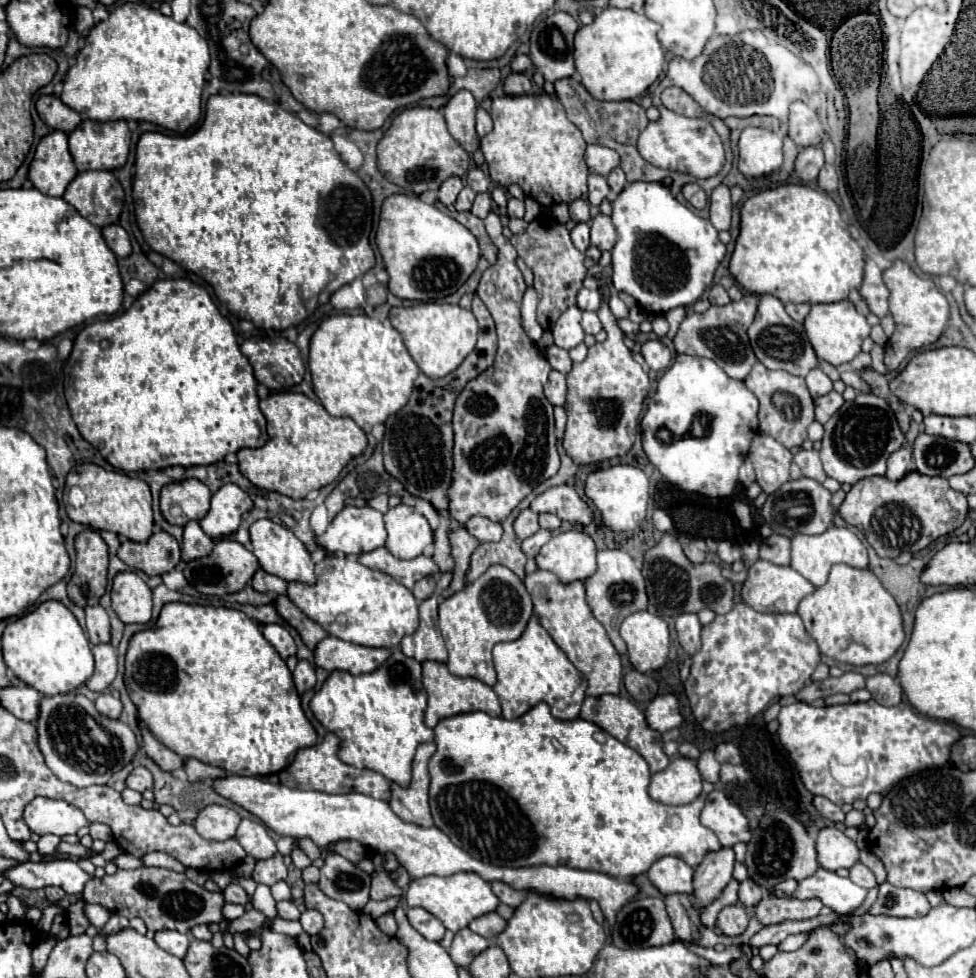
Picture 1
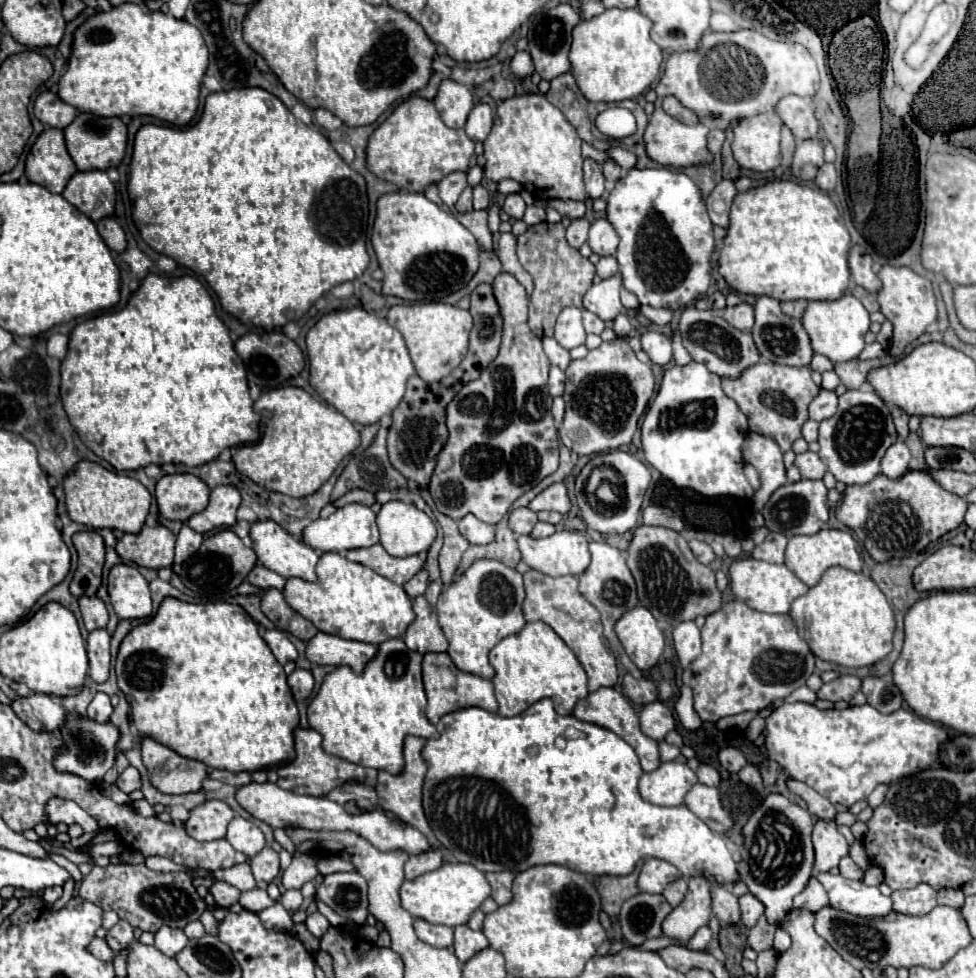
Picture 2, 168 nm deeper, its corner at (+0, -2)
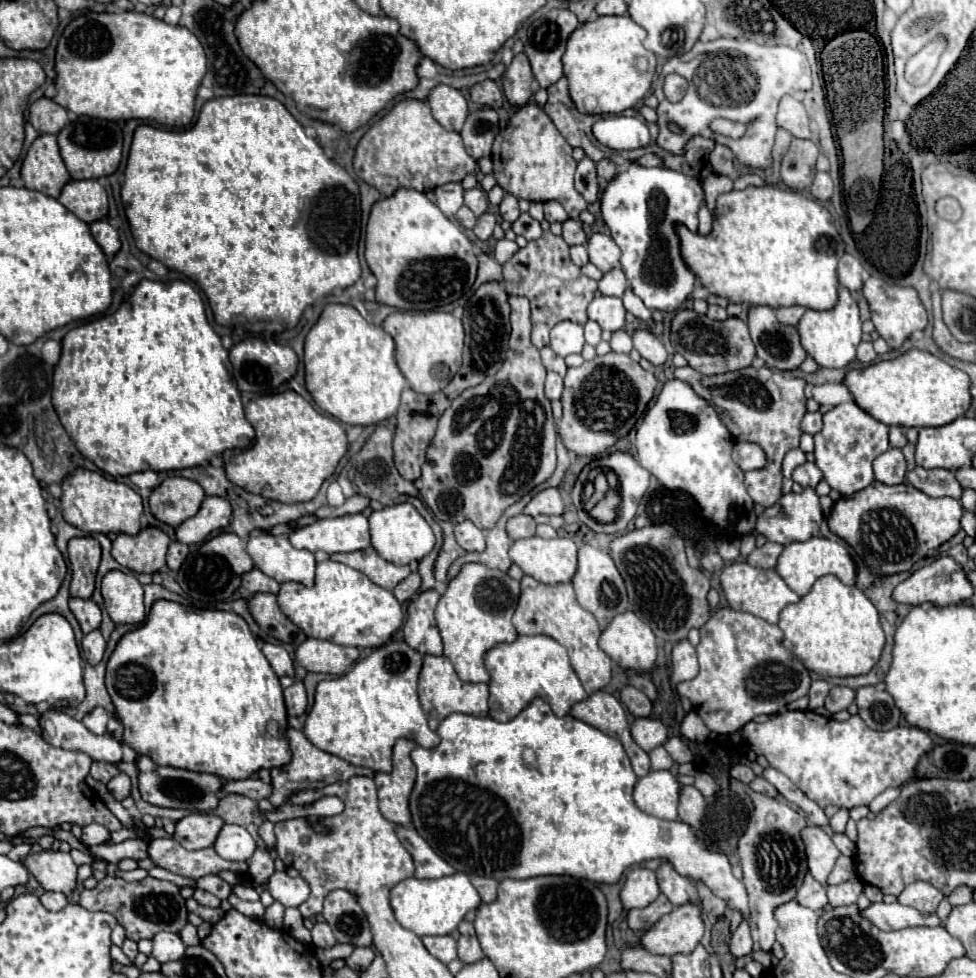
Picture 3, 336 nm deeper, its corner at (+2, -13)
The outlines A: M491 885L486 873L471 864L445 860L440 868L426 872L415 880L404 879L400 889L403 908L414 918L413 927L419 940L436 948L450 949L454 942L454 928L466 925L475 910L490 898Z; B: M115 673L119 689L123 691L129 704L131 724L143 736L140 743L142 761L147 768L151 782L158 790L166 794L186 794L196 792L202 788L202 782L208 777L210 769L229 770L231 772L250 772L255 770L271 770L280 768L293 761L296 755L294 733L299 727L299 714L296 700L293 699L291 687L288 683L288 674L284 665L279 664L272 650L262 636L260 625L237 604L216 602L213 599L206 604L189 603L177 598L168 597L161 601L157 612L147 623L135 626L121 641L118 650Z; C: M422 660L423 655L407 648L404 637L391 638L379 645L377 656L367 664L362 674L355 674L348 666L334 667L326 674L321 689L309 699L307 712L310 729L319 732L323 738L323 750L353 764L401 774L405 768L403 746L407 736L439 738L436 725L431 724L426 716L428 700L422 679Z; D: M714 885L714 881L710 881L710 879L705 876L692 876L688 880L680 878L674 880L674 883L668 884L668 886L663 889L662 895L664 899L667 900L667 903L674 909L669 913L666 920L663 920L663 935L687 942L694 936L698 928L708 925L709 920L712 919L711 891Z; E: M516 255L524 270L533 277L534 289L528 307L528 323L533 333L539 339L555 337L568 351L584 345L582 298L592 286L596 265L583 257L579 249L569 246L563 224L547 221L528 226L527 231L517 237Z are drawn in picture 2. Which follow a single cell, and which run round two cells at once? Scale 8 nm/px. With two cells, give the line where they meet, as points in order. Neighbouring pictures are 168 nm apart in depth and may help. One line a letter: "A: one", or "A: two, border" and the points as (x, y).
A: two, border (414, 918), (421, 917), (432, 923), (441, 923), (453, 928)
B: two, border (143, 737), (149, 735), (181, 755), (201, 761), (209, 769)
C: one
D: two, border (687, 880), (685, 897), (674, 909)
E: two, border (581, 308), (575, 305), (568, 305), (558, 314), (553, 326), (554, 336)

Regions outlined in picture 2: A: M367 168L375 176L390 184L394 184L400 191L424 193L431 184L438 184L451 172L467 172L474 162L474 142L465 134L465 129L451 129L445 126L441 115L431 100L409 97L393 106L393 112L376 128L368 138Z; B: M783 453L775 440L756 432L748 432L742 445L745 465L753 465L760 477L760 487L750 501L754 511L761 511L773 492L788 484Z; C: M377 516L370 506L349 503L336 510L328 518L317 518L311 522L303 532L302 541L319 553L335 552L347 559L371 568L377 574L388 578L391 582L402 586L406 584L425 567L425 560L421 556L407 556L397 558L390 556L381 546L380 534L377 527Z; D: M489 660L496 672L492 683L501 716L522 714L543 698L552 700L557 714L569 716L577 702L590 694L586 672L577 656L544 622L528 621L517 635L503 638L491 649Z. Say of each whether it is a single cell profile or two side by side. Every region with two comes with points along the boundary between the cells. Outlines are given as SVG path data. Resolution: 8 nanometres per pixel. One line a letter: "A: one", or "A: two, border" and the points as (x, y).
A: one
B: one
C: two, border (379, 543), (369, 547), (350, 549), (343, 554)
D: one

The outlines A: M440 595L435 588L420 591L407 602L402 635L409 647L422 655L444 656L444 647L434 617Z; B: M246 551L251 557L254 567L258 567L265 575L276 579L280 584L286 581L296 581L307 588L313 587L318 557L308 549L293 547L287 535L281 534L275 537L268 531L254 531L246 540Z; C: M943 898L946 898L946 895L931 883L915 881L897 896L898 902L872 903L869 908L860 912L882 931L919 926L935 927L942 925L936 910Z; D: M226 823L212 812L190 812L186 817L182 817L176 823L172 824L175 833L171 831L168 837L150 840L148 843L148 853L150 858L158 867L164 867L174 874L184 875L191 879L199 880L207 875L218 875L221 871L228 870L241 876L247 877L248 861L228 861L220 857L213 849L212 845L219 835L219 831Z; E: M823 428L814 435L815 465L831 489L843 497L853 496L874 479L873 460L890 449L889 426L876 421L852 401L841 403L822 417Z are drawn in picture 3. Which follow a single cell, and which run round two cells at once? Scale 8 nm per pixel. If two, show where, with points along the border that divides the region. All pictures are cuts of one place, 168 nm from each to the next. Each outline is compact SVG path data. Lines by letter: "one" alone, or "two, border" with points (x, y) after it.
A: one
B: one
C: two, border (897, 902), (914, 906), (925, 914), (935, 913)
D: two, border (171, 835), (183, 847), (188, 849), (211, 846)
E: one

